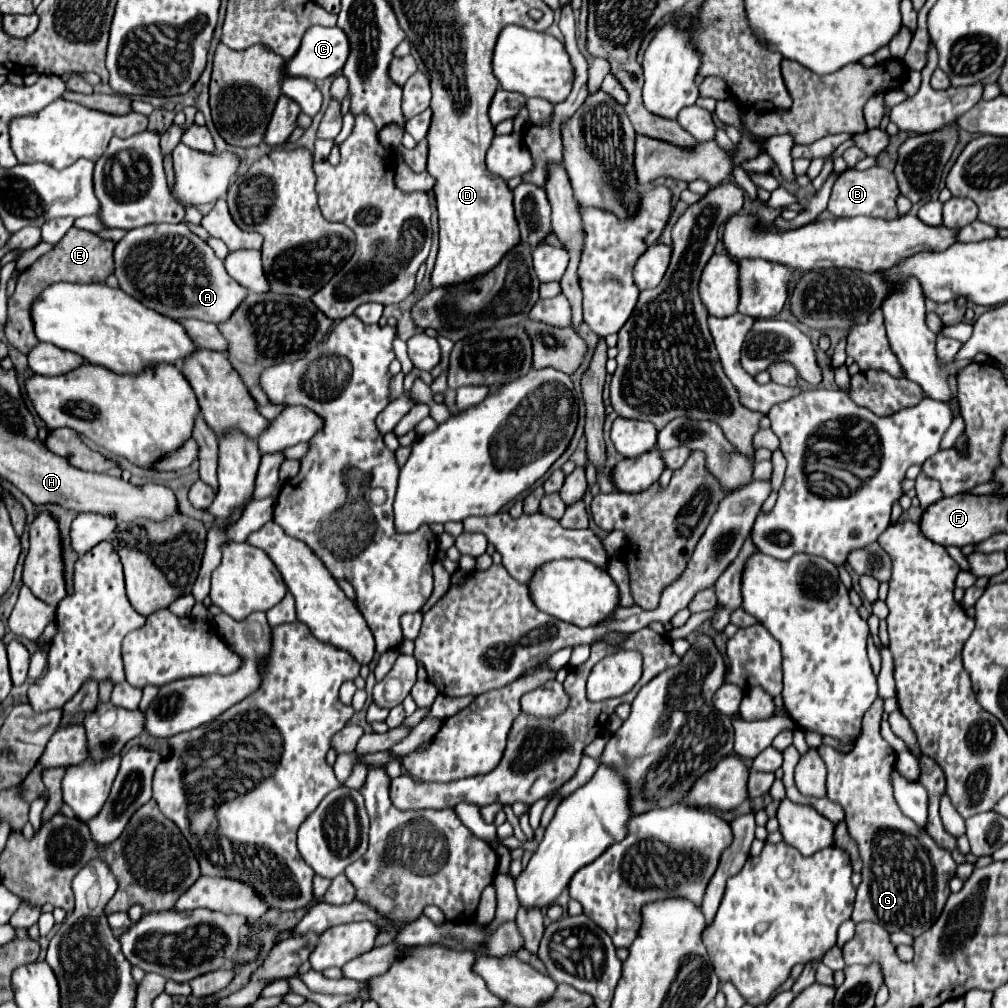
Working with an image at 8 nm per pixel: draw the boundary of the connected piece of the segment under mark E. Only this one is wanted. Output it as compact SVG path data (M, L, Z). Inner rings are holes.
M70 228L64 240L56 244L50 252L40 256L30 268L26 268L16 282L16 292L8 298L8 322L6 322L6 338L8 342L18 348L22 354L28 354L34 346L38 346L38 338L34 334L32 322L32 304L34 300L52 284L56 282L76 282L76 284L90 284L90 282L106 282L108 276L114 274L114 246L116 242L104 240L94 232Z

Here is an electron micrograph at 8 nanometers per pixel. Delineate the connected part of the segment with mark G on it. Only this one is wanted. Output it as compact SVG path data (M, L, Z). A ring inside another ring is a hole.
M878 698L864 714L862 734L852 752L840 754L822 744L818 746L818 754L828 768L828 798L844 808L848 834L856 840L862 858L862 882L856 888L852 920L870 920L888 932L902 930L910 936L920 936L936 922L950 896L948 882L956 874L956 862L950 852L934 844L924 828L916 826L914 820L908 820L908 816L896 808L888 780L896 764L896 752L882 738L880 722L882 700Z

